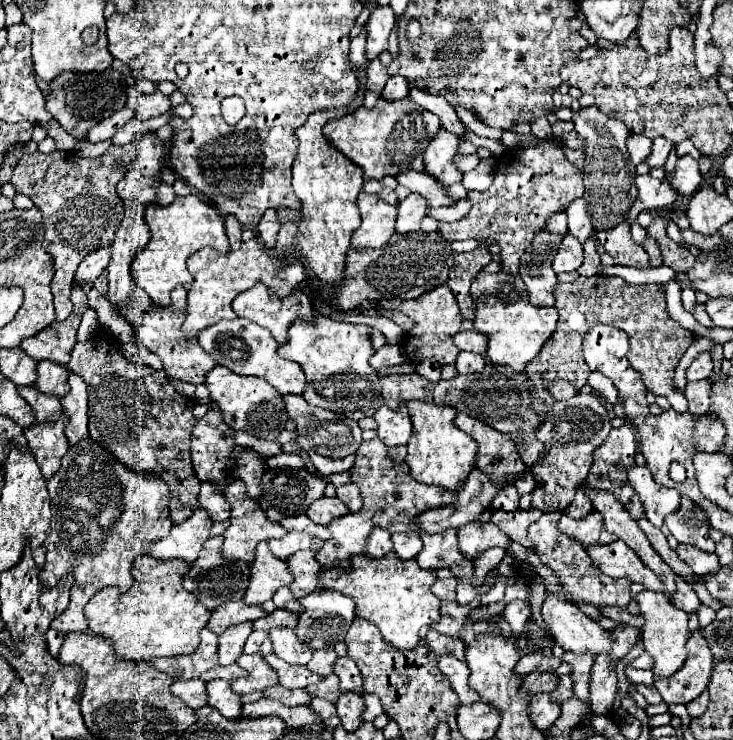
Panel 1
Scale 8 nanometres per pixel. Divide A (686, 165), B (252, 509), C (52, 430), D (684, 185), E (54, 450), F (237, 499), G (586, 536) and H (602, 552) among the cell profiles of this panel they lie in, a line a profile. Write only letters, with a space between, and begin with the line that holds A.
A D
B F
C E
G
H

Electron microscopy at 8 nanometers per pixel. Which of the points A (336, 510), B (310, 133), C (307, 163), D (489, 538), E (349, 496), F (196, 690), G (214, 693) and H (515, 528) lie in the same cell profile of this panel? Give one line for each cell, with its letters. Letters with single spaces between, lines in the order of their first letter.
A
B C
D
E
F
G
H

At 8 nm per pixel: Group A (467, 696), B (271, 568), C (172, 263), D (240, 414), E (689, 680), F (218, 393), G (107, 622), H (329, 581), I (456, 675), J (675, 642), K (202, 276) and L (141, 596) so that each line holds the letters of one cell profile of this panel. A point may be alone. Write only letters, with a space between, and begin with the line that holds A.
A I
B
C
D F
E
G L
H
J
K

